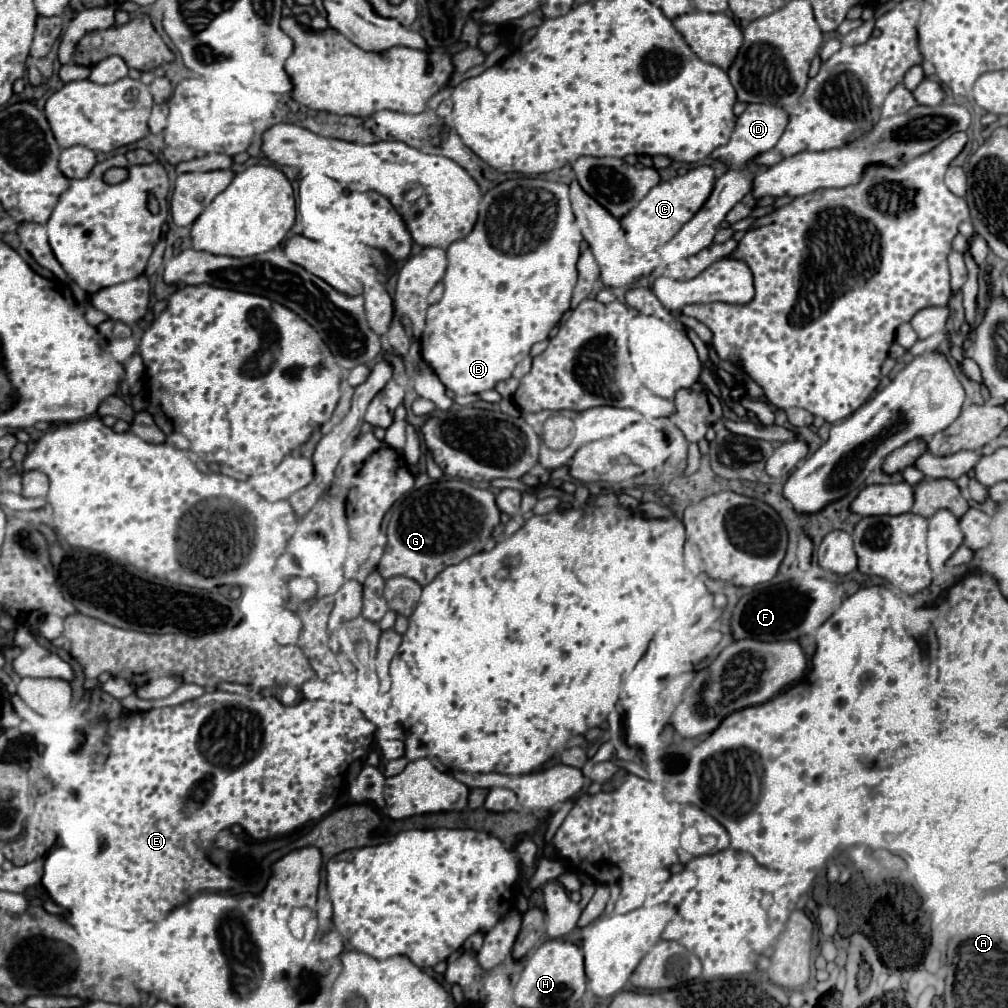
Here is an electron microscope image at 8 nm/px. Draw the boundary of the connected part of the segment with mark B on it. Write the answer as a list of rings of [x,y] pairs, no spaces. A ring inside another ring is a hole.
[[[522,176],[522,178],[512,178],[512,180],[506,180],[506,182],[498,184],[498,186],[494,186],[492,190],[488,190],[482,196],[476,226],[472,228],[472,232],[466,238],[456,240],[446,250],[448,252],[448,270],[446,270],[444,280],[442,280],[444,282],[444,294],[442,294],[440,302],[436,302],[436,304],[432,304],[428,308],[426,328],[424,328],[422,338],[420,338],[424,362],[430,364],[434,374],[442,380],[442,384],[454,396],[478,394],[478,392],[484,392],[484,390],[492,390],[498,382],[508,380],[512,376],[512,370],[516,368],[516,364],[522,362],[528,356],[530,348],[536,342],[546,340],[550,336],[550,330],[560,322],[560,316],[570,308],[572,290],[574,290],[574,284],[576,284],[576,278],[578,278],[576,262],[578,262],[578,256],[580,256],[580,242],[582,242],[582,234],[578,232],[578,226],[574,224],[574,214],[572,214],[572,206],[570,206],[570,198],[568,198],[568,186],[562,184],[562,182]]]

